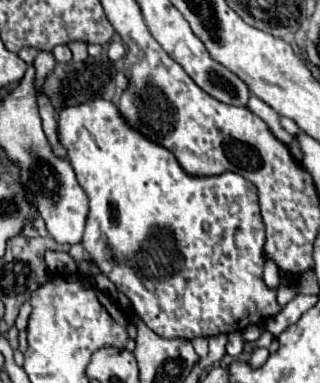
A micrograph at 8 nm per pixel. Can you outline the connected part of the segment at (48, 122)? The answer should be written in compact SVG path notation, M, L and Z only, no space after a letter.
M39 96L41 98L41 108L39 108L39 114L41 114L41 120L43 120L43 130L47 134L47 140L51 142L51 148L55 150L55 154L59 154L59 158L67 158L67 150L65 146L61 144L59 140L59 128L57 128L57 118L55 118L55 112L53 108L49 106L49 100L45 96Z

